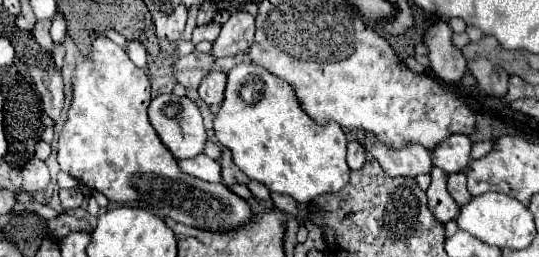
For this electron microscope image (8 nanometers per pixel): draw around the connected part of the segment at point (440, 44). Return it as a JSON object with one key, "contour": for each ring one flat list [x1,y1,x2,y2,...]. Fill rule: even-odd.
{"contour":[[439,22,439,24,431,26,429,40,425,34,425,44,429,46,429,60,431,60,433,72,449,84,461,82,461,78,467,74,467,60,461,54,461,50,457,50,451,44,449,24]]}

